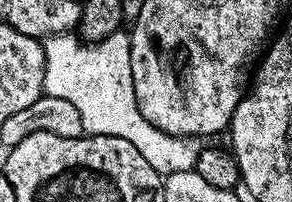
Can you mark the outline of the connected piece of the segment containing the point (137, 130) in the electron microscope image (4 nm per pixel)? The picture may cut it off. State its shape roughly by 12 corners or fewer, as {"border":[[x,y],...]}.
{"border":[[126,30],[49,35],[43,89],[89,135],[125,137],[166,177],[200,140],[141,113]]}

